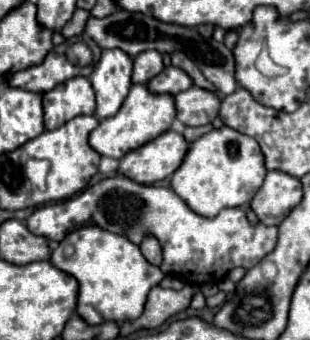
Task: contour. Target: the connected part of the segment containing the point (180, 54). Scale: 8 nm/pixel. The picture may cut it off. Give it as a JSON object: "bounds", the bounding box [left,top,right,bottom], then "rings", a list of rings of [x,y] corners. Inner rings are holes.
{"bounds":[172,51,216,91],"rings":[[[174,51],[174,53],[172,53],[172,65],[184,69],[184,71],[194,79],[194,85],[198,85],[198,87],[202,87],[202,89],[208,89],[208,91],[216,91],[216,89],[212,87],[212,83],[208,83],[208,81],[204,79],[204,75],[202,75],[200,69],[192,63],[192,59],[188,59],[188,55],[184,55],[184,51]]]}

